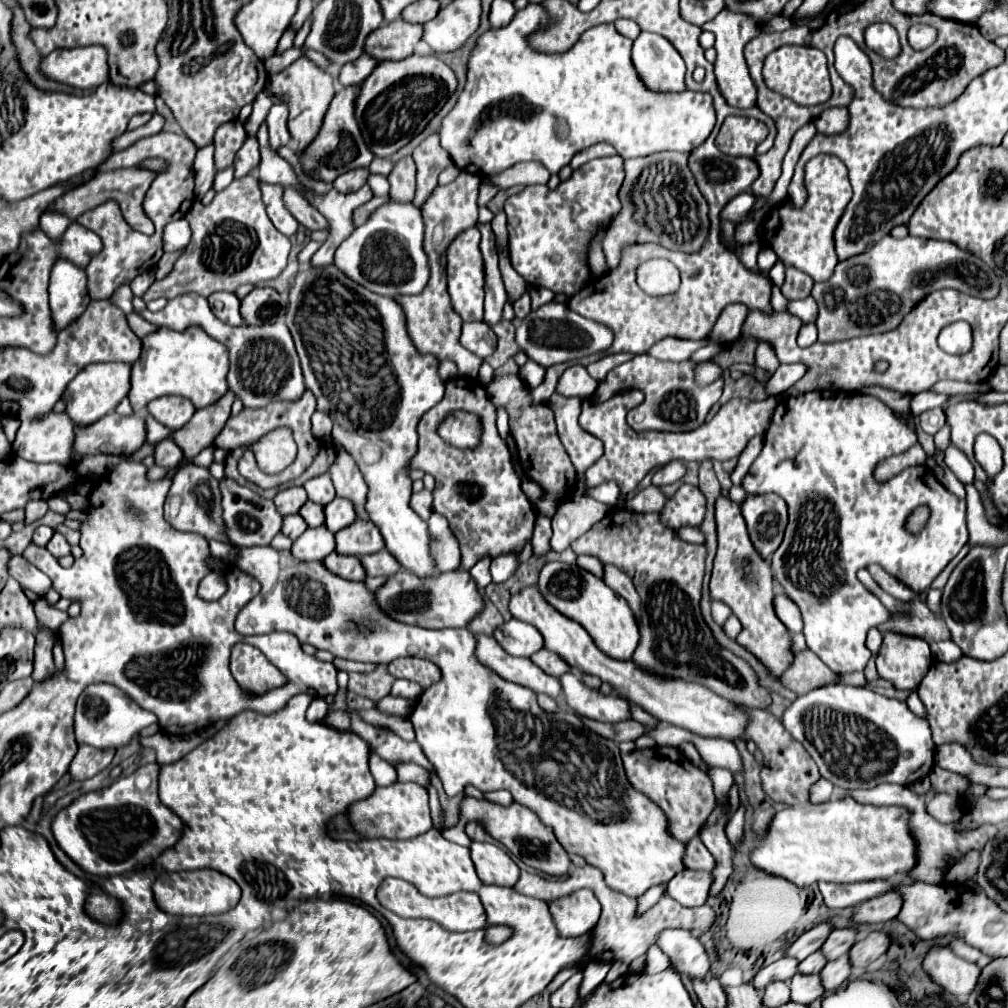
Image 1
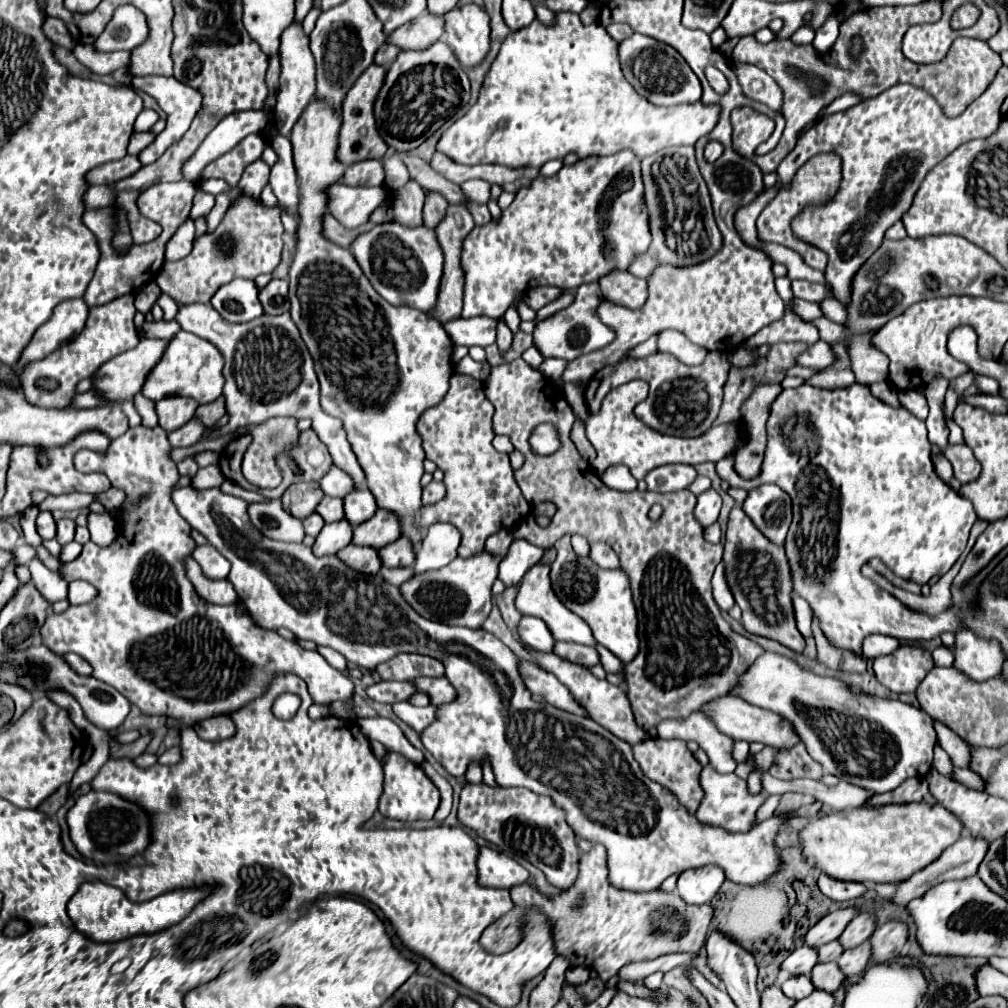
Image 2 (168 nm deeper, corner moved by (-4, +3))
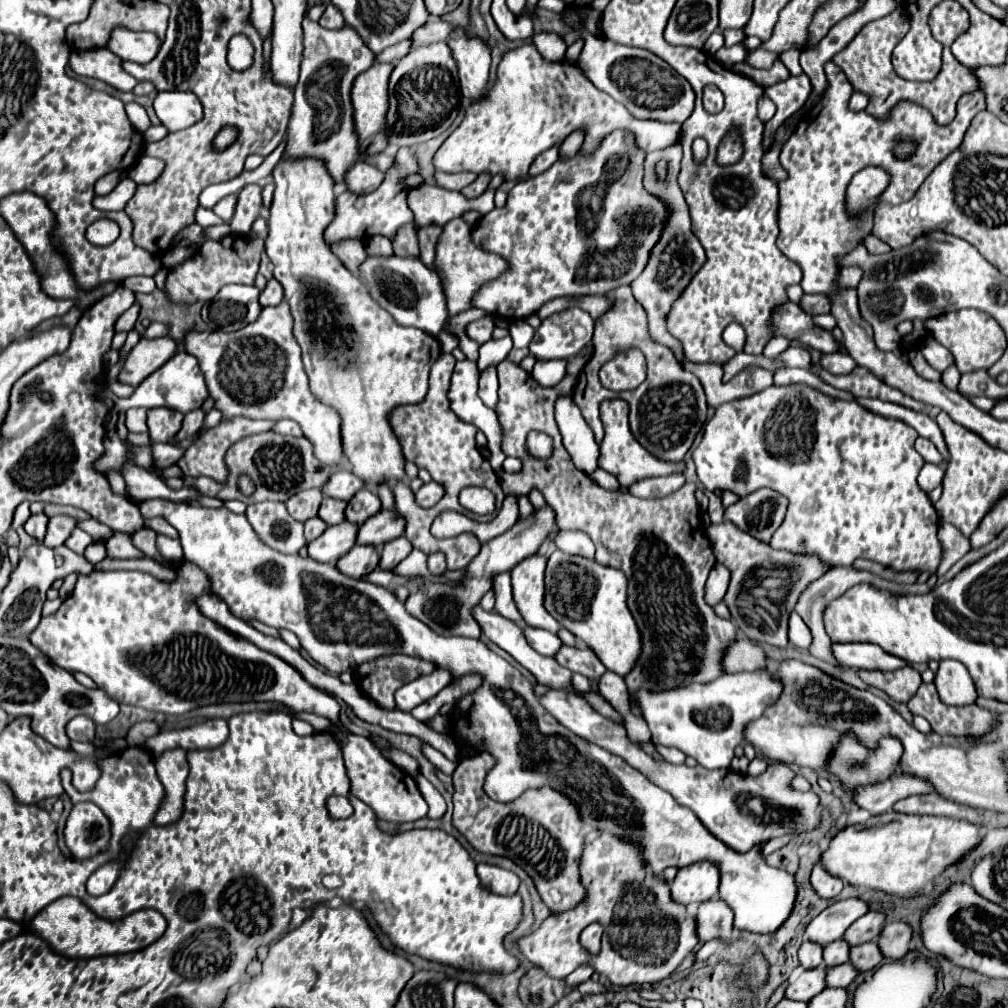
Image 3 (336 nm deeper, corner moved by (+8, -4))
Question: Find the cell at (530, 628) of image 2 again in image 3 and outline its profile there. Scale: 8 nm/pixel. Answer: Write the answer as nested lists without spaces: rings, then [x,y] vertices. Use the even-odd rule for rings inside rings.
[[[526,626],[524,628],[524,636],[528,640],[528,644],[542,656],[554,656],[558,652],[558,648],[562,646],[560,638],[552,632],[546,632],[546,630],[540,630],[540,628],[532,628],[532,626]]]

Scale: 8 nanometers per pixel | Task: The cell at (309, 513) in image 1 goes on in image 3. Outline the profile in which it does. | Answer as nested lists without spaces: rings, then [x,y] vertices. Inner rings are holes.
[[[324,498],[322,506],[318,510],[318,518],[324,520],[328,526],[340,524],[344,522],[344,500],[332,500],[332,498]]]

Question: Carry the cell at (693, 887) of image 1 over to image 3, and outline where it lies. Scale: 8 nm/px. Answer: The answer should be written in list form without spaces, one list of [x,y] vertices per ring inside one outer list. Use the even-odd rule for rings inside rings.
[[[696,862],[680,868],[670,884],[672,900],[678,904],[704,902],[718,894],[718,868],[712,862]]]

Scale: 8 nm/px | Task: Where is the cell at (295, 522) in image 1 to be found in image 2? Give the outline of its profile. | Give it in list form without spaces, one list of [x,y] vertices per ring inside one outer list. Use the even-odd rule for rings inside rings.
[[[312,513],[310,517],[304,519],[304,529],[306,529],[306,533],[312,535],[312,537],[316,537],[322,527],[324,527],[324,519],[322,519],[318,513]]]

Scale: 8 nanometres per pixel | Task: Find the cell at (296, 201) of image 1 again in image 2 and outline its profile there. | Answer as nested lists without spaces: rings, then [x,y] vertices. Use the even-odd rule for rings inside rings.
[[[326,215],[326,217],[324,217],[324,235],[326,235],[332,243],[350,249],[352,241],[354,241],[360,233],[366,233],[368,229],[374,229],[374,225],[376,225],[376,223],[366,223],[366,225],[360,225],[360,227],[356,227],[356,229],[346,229],[346,227],[342,227],[332,215]]]

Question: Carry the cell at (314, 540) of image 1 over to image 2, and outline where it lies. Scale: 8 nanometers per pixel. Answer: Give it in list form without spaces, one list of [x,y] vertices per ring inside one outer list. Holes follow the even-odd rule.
[[[342,519],[336,523],[326,523],[324,529],[320,531],[320,535],[316,537],[316,543],[312,547],[314,555],[322,557],[322,555],[334,555],[340,549],[344,549],[346,545],[352,543],[352,525]]]

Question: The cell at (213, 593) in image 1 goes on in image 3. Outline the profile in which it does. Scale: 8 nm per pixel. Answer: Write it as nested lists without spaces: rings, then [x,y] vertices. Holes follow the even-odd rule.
[[[114,530],[112,536],[106,540],[108,556],[110,558],[146,558],[144,552],[140,552],[134,544],[130,534]]]

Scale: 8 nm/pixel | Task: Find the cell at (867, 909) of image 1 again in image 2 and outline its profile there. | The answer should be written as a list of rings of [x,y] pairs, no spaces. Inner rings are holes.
[[[964,833],[954,845],[950,845],[950,847],[940,855],[940,859],[936,859],[934,863],[930,863],[926,869],[914,873],[910,879],[902,881],[902,883],[898,885],[898,891],[892,895],[892,901],[898,903],[898,905],[908,905],[912,899],[924,895],[930,887],[934,887],[934,885],[938,885],[938,883],[942,883],[942,881],[964,879],[964,877],[976,875],[978,865],[982,863],[982,859],[984,859],[984,855],[986,855],[986,851],[988,851],[988,845],[990,845],[990,841],[984,841],[984,839],[980,839],[980,837],[972,837],[970,833]]]

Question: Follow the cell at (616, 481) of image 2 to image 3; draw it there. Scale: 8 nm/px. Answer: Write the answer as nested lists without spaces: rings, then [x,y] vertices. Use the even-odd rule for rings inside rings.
[[[598,468],[598,470],[594,470],[592,474],[592,480],[596,482],[596,484],[600,484],[602,488],[606,488],[606,490],[618,490],[620,488],[620,484],[618,480],[616,480],[616,476],[612,476],[610,472],[604,472],[602,468]]]

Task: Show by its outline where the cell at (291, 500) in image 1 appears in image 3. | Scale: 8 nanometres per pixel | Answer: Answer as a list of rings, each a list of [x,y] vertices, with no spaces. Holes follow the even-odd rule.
[[[308,490],[308,492],[300,492],[292,498],[288,498],[286,508],[294,520],[306,522],[308,518],[316,516],[320,502],[322,502],[322,492],[320,490]]]

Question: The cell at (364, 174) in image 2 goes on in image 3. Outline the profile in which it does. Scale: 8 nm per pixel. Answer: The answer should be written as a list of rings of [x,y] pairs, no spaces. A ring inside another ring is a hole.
[[[358,162],[346,172],[344,186],[354,194],[368,194],[368,192],[374,192],[382,184],[382,180],[384,180],[384,174],[378,168],[366,162]]]

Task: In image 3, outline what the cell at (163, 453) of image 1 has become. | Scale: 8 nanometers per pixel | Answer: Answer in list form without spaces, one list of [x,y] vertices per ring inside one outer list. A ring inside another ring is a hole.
[[[192,410],[184,416],[184,422],[182,422],[182,428],[180,432],[174,436],[174,442],[182,442],[184,438],[190,438],[192,434],[196,434],[202,426],[202,420],[204,420],[204,412],[202,410]]]

